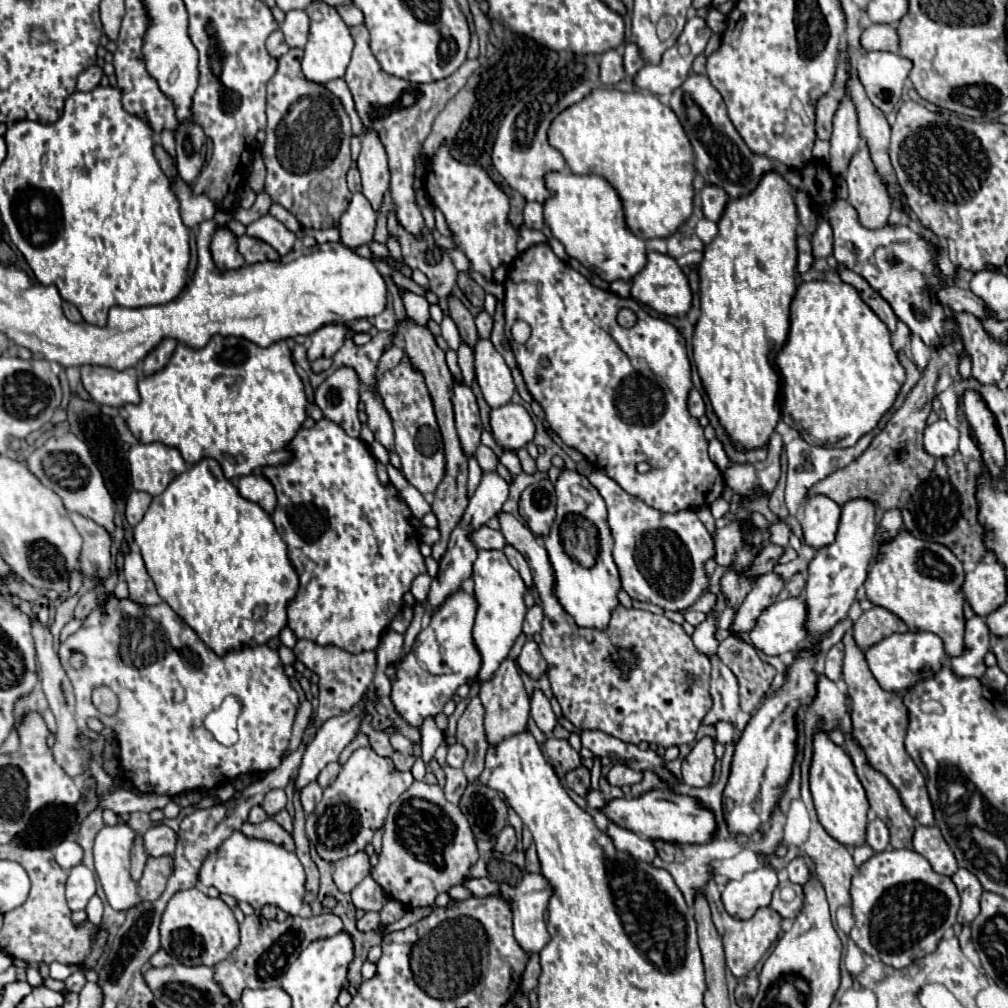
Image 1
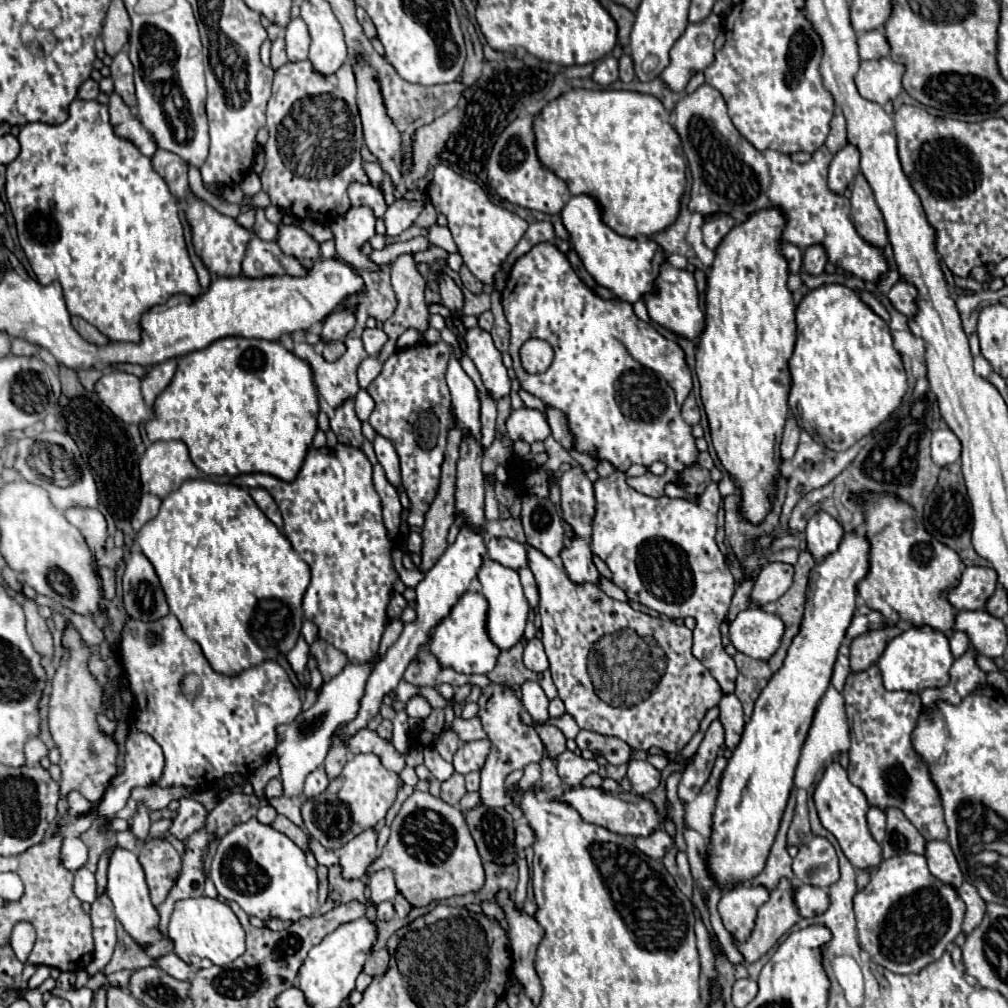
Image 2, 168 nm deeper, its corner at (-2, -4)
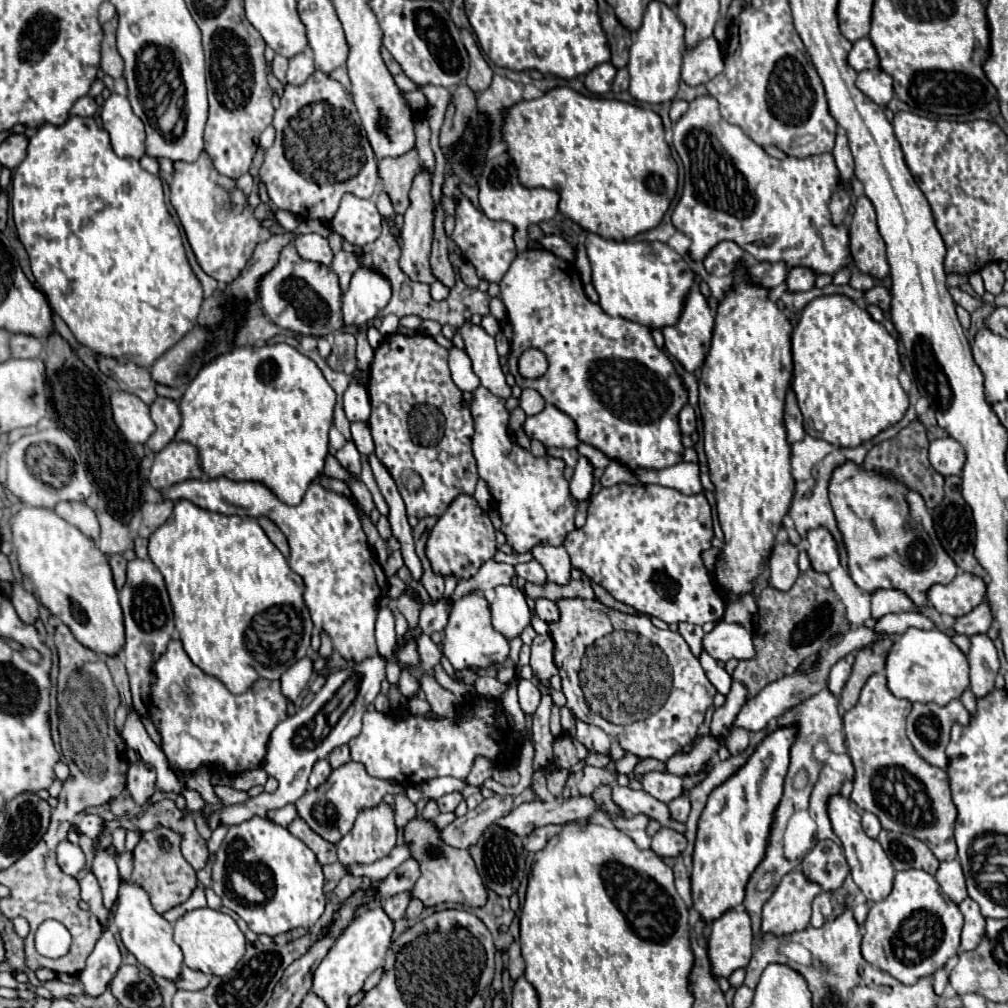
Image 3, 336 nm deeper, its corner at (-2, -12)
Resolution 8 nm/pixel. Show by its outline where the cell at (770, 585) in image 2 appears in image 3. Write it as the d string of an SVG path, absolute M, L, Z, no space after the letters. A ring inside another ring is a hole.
M791 543L775 545L769 559L769 585L773 589L791 589L800 570L797 567L797 547Z

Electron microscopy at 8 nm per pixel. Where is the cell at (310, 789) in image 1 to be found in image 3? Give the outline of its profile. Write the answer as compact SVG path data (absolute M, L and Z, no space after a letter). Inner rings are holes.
M327 759L317 761L313 767L313 773L309 777L309 789L317 789L319 785L323 785L323 781L327 781L329 775L331 775L331 767L329 767Z

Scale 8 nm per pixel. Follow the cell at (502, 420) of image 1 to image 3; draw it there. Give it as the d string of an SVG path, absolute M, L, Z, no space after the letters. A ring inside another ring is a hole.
M547 405L545 411L527 417L523 423L523 431L529 439L541 441L547 449L549 447L576 448L579 439L575 435L575 423L571 417L561 413L557 407Z

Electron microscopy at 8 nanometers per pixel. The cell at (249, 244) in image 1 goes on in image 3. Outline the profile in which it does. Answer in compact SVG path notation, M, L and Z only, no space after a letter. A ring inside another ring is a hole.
M293 243L285 245L275 269L263 275L257 287L257 297L263 303L265 315L283 329L291 329L301 335L327 337L343 329L341 321L341 289L337 275L325 265L303 261Z

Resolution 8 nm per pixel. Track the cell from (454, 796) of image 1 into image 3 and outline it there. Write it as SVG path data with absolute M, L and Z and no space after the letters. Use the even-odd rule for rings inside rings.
M455 791L455 793L449 793L449 795L443 795L441 799L437 799L437 805L439 809L445 813L445 811L455 811L457 805L463 801L463 793Z

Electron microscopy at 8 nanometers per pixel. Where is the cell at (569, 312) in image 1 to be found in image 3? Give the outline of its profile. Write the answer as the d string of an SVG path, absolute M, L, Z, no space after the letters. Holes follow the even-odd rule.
M527 249L519 253L499 287L507 309L507 319L513 327L513 345L507 355L507 363L521 389L537 389L547 403L555 405L575 421L581 443L599 449L609 459L625 465L629 471L659 471L683 461L685 449L681 443L677 415L687 403L687 391L683 387L683 379L673 369L673 363L655 345L651 331L645 325L623 317L611 317L597 303L591 303L573 263L555 257L547 249ZM529 347L541 349L549 359L549 369L539 379L523 379L517 371L517 359Z

